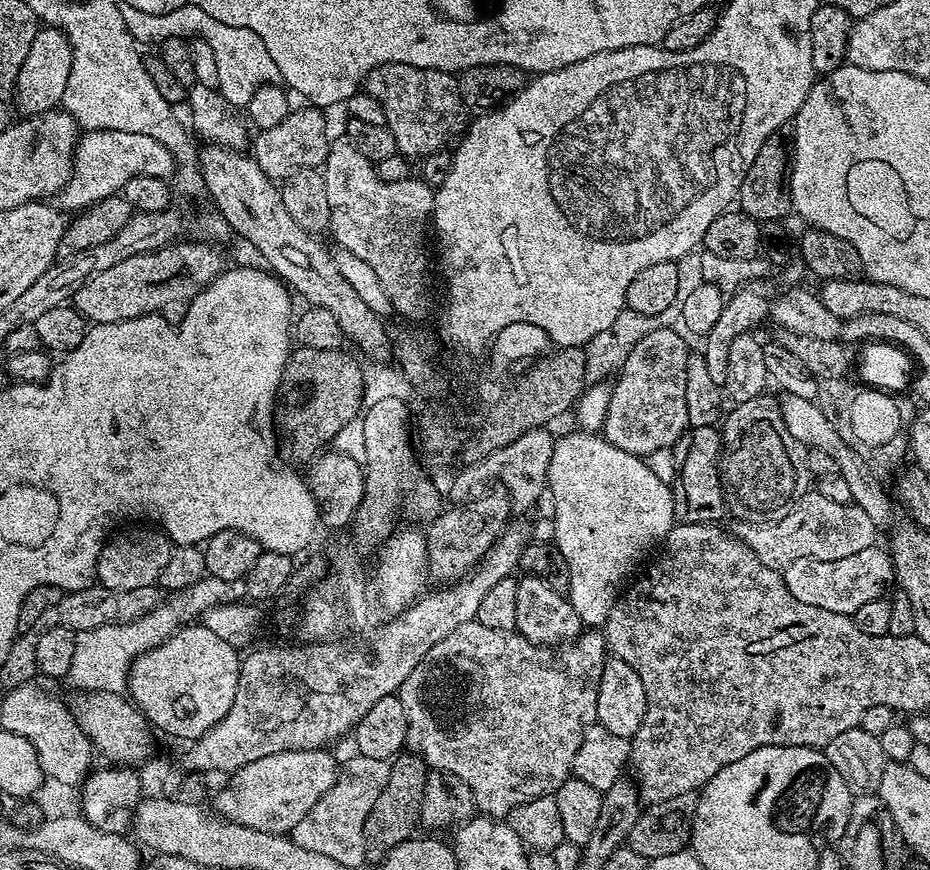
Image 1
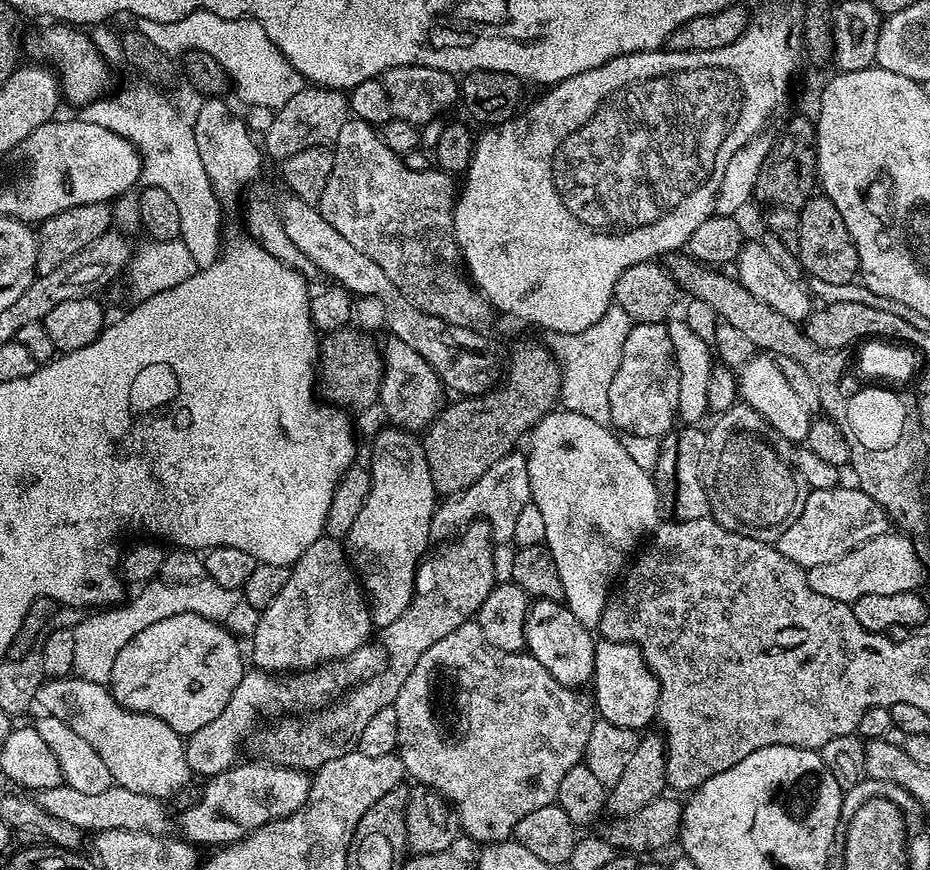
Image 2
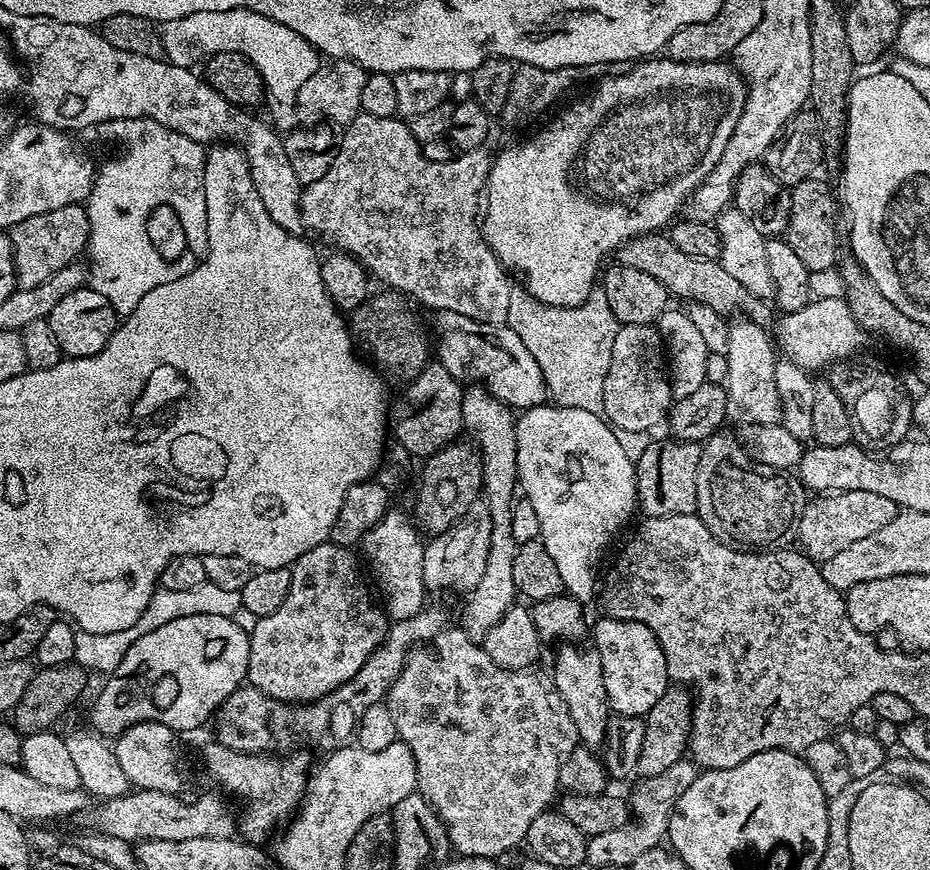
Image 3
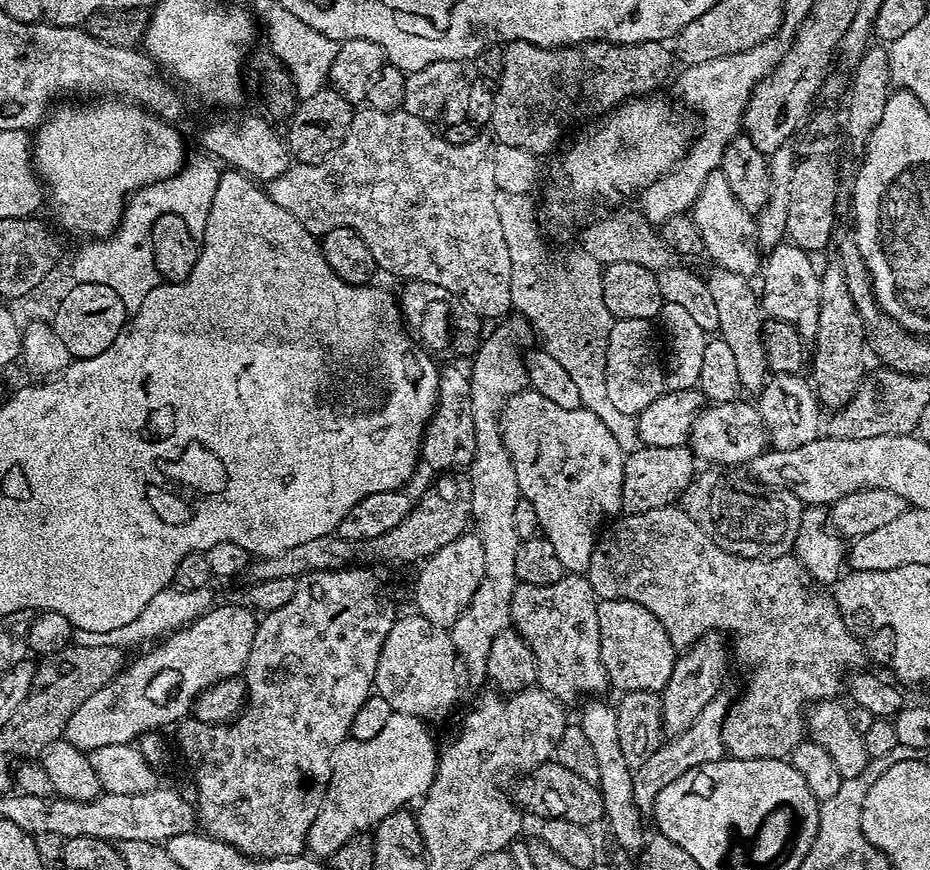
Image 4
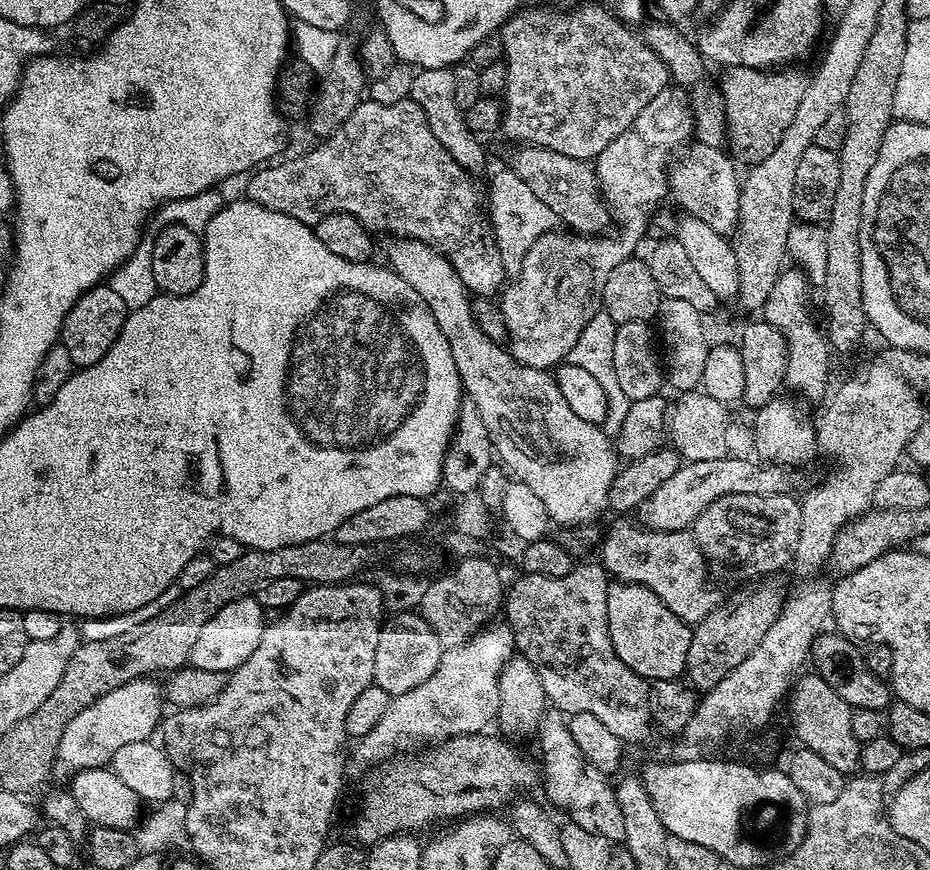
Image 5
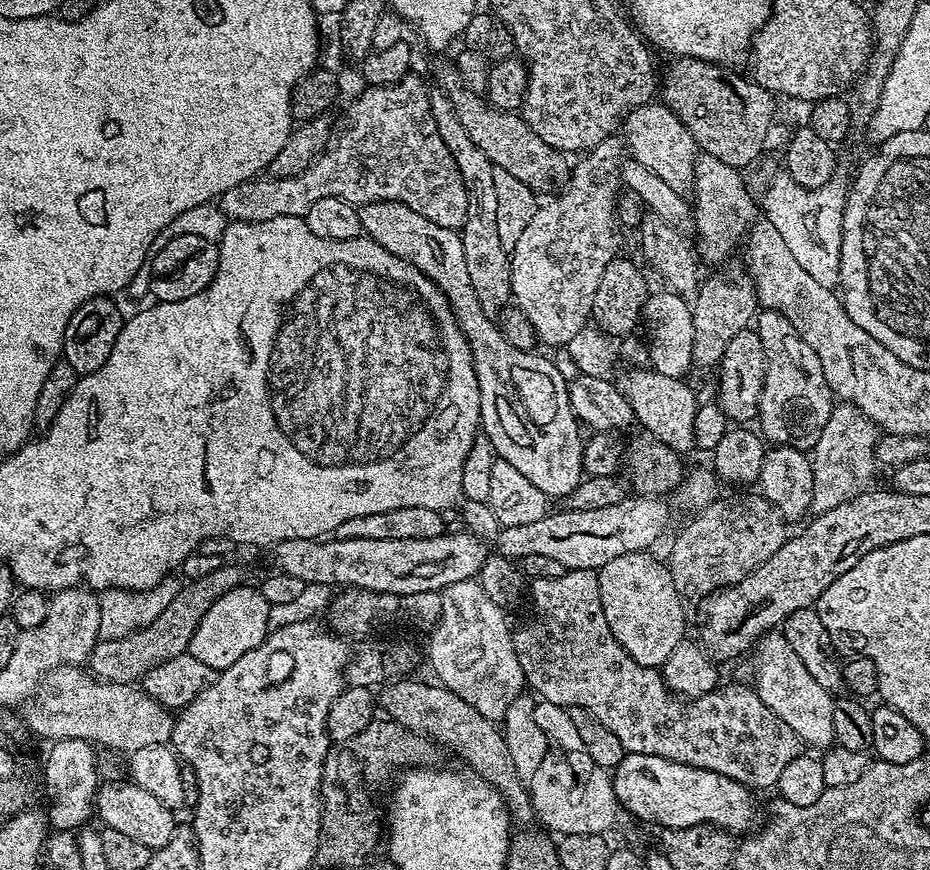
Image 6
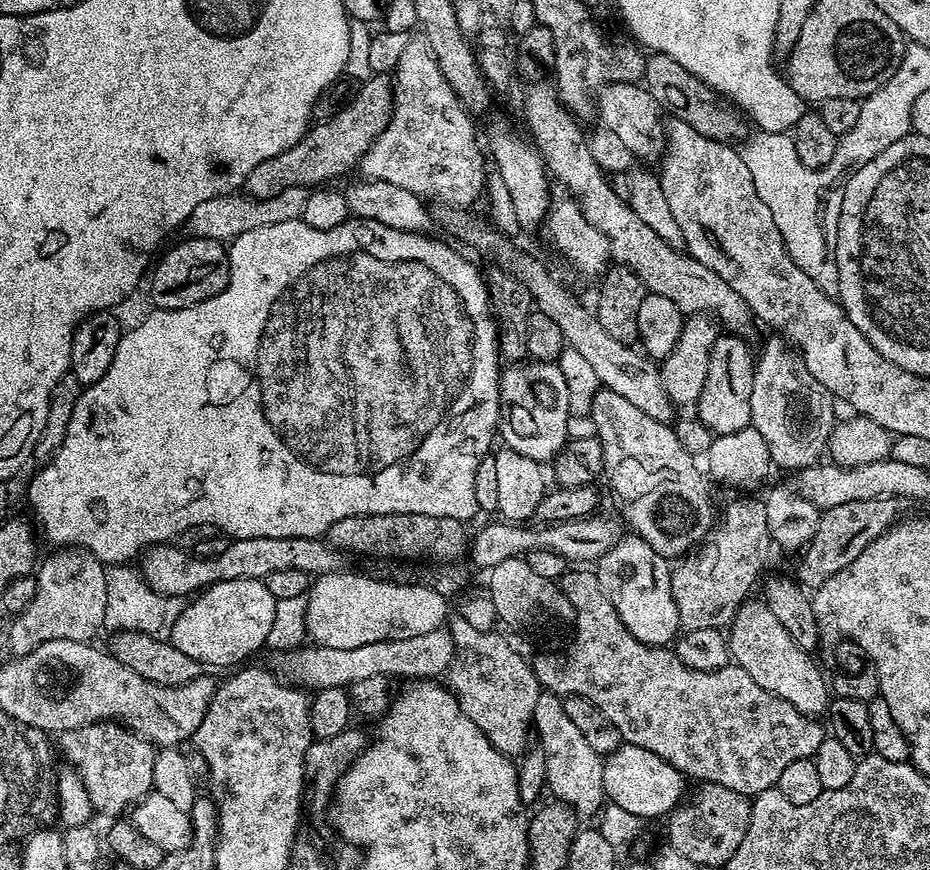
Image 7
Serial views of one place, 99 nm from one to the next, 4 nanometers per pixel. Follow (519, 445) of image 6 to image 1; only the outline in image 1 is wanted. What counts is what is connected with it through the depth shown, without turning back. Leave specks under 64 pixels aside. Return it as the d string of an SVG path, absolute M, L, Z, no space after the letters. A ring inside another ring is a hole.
M571 431L555 437L546 492L552 495L554 543L570 570L568 601L581 625L600 630L630 577L649 559L648 551L664 541L677 518L670 485L656 477L647 459L618 450L596 432Z

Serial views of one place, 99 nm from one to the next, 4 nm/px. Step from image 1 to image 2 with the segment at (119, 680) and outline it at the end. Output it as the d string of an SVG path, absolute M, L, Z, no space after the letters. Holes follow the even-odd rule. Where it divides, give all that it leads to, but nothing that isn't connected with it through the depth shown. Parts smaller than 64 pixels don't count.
M157 578L145 583L141 588L144 589L129 604L121 603L119 606L85 615L82 621L72 628L74 634L72 671L77 677L86 679L87 682L107 685L112 678L114 658L118 658L122 646L130 642L128 636L134 638L132 632L138 634L146 630L144 624L154 626L154 622L162 622L162 618L174 618L174 614L198 614L207 620L224 622L227 621L227 616L234 615L236 607L241 607L242 604L241 590L226 590L226 586L218 586L218 582L207 578L185 584L166 584Z

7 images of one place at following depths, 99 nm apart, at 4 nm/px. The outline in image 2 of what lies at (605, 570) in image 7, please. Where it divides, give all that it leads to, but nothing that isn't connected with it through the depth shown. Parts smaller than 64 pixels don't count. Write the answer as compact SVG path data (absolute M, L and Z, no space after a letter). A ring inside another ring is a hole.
M596 640L594 674L590 684L591 688L593 687L591 695L594 697L594 708L599 719L614 722L614 726L637 730L647 729L647 724L656 720L660 697L658 680L648 669L646 658L642 658L636 646L629 644L627 640Z

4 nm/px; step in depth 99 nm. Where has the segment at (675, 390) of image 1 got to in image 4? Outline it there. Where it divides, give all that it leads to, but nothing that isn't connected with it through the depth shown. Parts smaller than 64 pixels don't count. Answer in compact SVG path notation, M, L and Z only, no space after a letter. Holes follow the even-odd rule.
M626 318L616 320L612 325L606 342L606 394L617 410L622 410L622 414L639 416L646 406L650 406L650 402L654 402L654 398L666 391L666 368L662 363L661 345L660 348L656 345L656 336L658 340L657 329L650 320Z

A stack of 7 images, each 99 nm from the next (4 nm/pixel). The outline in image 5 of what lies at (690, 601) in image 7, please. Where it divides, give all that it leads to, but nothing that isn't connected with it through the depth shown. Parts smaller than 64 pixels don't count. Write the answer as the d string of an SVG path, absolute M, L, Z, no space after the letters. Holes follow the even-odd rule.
M726 494L696 520L696 544L709 561L733 560L741 564L740 572L752 578L776 574L779 568L792 564L792 552L798 542L800 529L800 500L792 494L763 496L762 494Z

